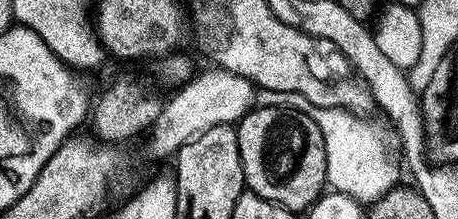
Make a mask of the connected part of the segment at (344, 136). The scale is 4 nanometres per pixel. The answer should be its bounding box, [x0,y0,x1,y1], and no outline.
[257,90,397,203]

